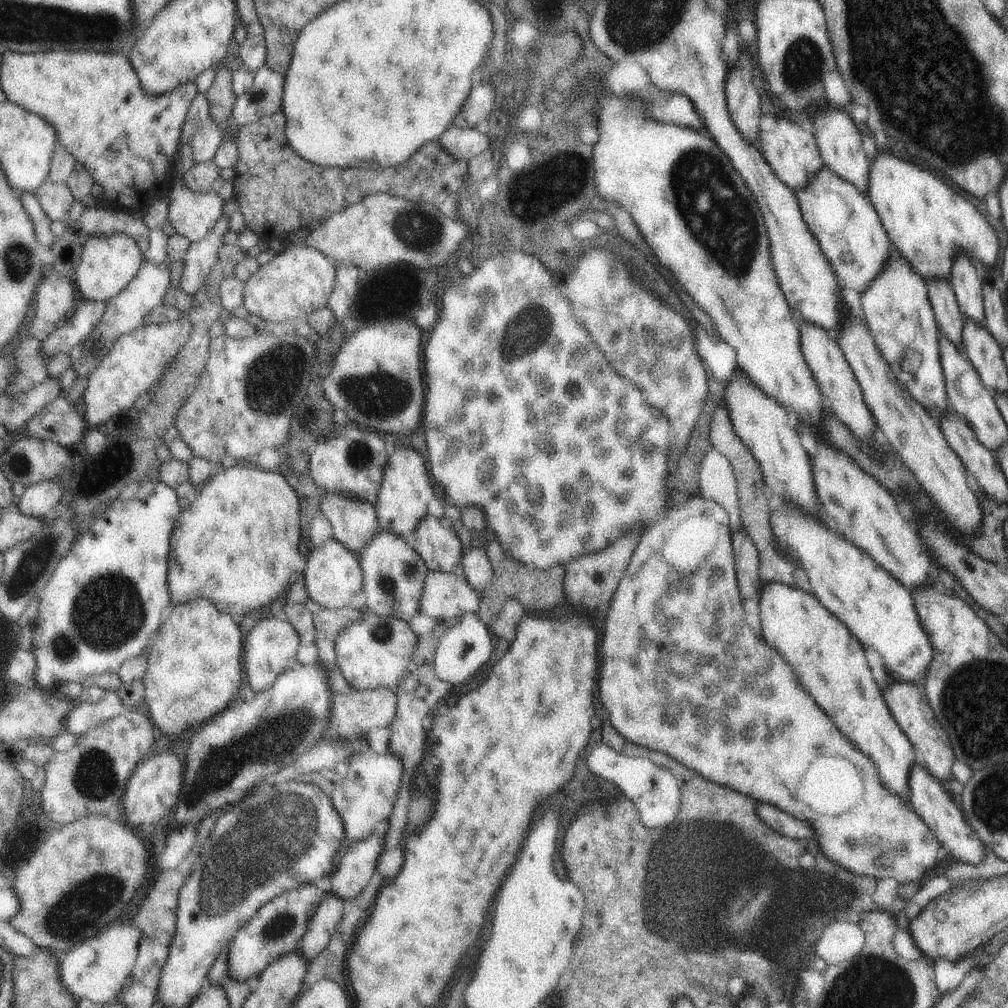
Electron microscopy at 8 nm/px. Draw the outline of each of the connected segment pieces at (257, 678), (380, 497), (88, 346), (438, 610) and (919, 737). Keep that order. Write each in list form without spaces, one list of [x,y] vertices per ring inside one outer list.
[[[272,616],[256,620],[256,624],[252,626],[252,632],[247,634],[246,642],[243,644],[247,667],[246,678],[248,678],[250,688],[255,693],[268,690],[276,682],[276,679],[287,671],[288,667],[296,665],[296,655],[300,645],[299,634],[292,623],[276,620]]]
[[[406,446],[395,448],[395,452],[390,454],[387,458],[381,485],[374,502],[380,530],[392,532],[395,535],[409,540],[411,534],[415,531],[417,524],[428,515],[428,502],[434,497],[432,484],[430,483],[430,475],[428,468],[426,468],[426,462],[424,462],[420,453],[412,450],[412,448],[406,448]]]
[[[144,260],[140,270],[128,283],[128,286],[122,289],[118,296],[107,302],[105,313],[98,326],[84,340],[81,340],[72,348],[70,352],[71,366],[74,368],[74,372],[76,372],[76,378],[88,379],[100,362],[102,362],[102,359],[110,352],[116,340],[142,326],[144,319],[152,310],[163,304],[164,295],[169,287],[170,265],[168,266],[168,262],[154,264]]]
[[[459,570],[430,571],[424,581],[418,614],[453,623],[464,613],[475,613],[480,598],[480,594],[469,587]]]
[[[893,677],[894,680],[884,690],[881,690],[892,713],[892,718],[907,734],[922,766],[941,783],[952,780],[953,775],[950,769],[956,758],[949,745],[948,735],[944,732],[932,708],[930,708],[924,684],[906,682],[899,677]]]

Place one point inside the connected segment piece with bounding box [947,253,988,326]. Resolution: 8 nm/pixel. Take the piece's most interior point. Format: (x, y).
(967, 280)

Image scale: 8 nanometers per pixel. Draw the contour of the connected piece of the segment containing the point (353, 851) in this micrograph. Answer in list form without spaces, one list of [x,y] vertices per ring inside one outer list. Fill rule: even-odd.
[[[389,820],[380,821],[366,840],[349,846],[342,856],[338,868],[330,873],[329,894],[345,903],[357,897],[375,873],[378,856],[383,852],[385,834]]]

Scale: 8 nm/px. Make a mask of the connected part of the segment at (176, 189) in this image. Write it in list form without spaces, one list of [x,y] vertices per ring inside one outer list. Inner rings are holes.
[[[180,176],[176,177],[172,190],[168,193],[168,198],[170,198],[168,222],[174,227],[176,233],[185,236],[191,243],[200,242],[212,230],[217,220],[222,216],[222,209],[226,203],[214,190],[207,193],[191,191]]]

